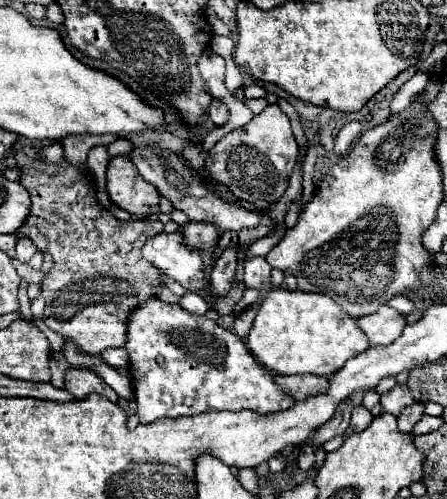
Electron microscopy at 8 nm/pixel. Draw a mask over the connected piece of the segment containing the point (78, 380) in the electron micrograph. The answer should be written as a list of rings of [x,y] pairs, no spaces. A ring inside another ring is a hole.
[[[69,368],[66,371],[66,385],[68,391],[72,395],[76,395],[78,399],[88,397],[90,393],[98,393],[108,397],[112,403],[118,403],[118,395],[112,387],[108,387],[96,373],[92,371],[84,371],[84,369]]]

